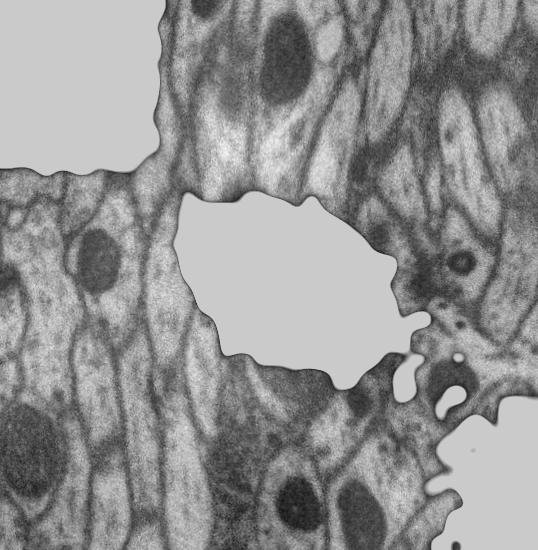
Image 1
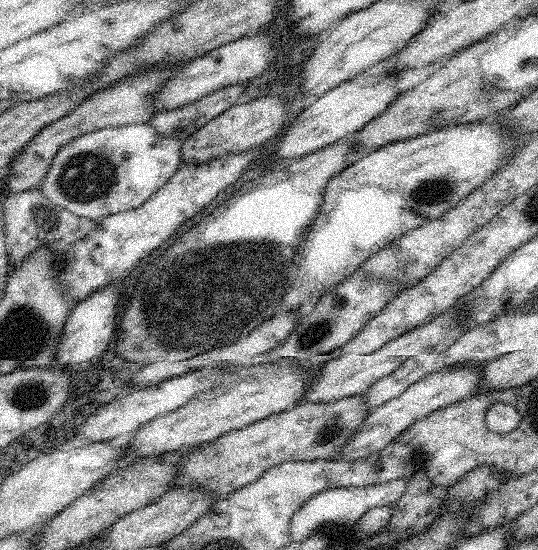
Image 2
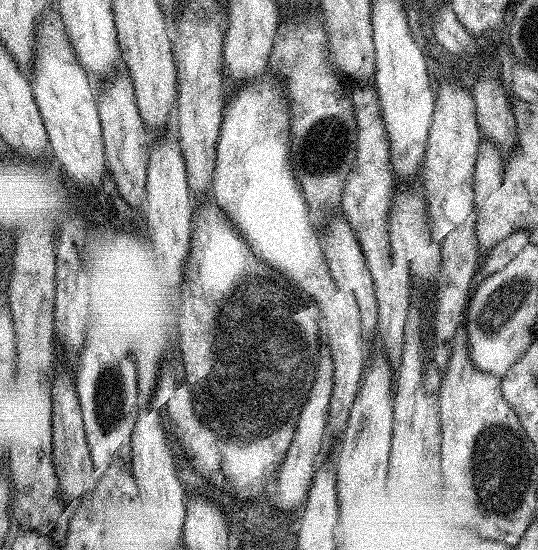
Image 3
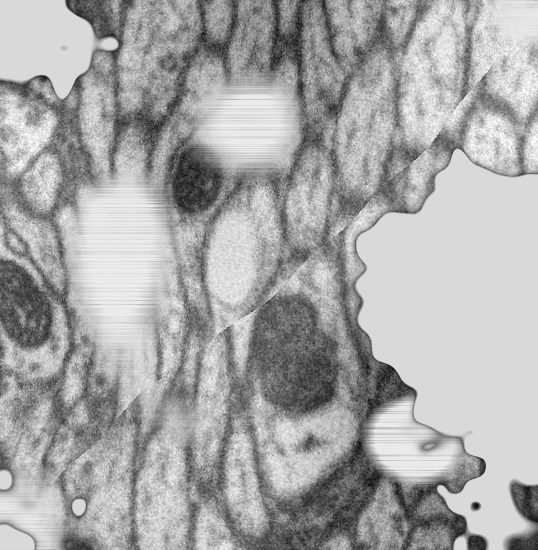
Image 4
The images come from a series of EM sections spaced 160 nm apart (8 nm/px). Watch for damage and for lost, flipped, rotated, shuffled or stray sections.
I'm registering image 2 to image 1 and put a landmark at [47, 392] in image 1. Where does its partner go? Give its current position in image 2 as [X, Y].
[251, 527]

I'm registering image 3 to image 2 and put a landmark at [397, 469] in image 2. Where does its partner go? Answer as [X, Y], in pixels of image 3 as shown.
[512, 237]

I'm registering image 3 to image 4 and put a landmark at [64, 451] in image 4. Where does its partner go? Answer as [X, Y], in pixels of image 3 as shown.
[437, 453]

